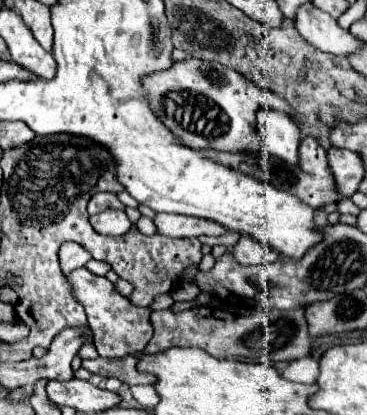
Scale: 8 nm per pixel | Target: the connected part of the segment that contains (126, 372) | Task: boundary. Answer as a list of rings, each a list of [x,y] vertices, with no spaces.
[[[98,356],[94,360],[84,360],[82,368],[90,370],[94,374],[100,374],[100,376],[108,376],[108,378],[114,376],[128,386],[132,386],[132,384],[154,384],[156,376],[154,374],[140,374],[136,364],[138,364],[136,356],[124,356],[124,358],[112,358],[112,360]]]

